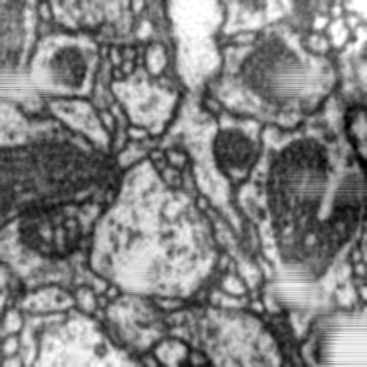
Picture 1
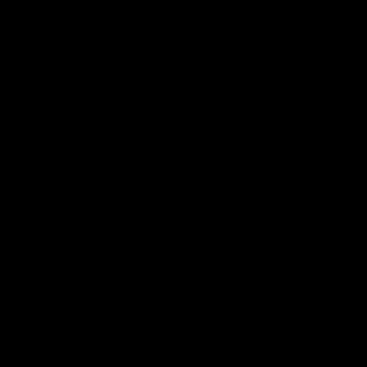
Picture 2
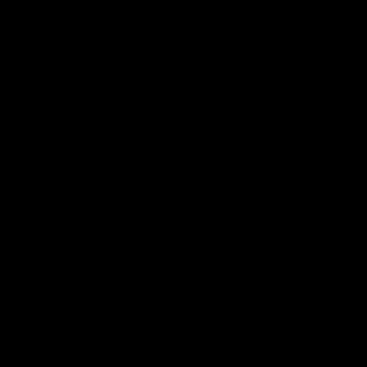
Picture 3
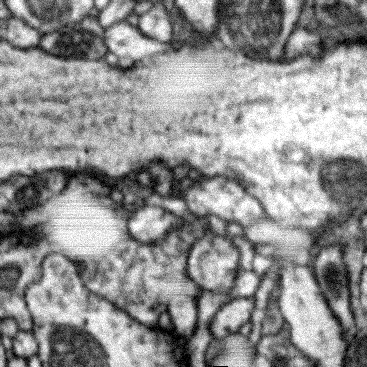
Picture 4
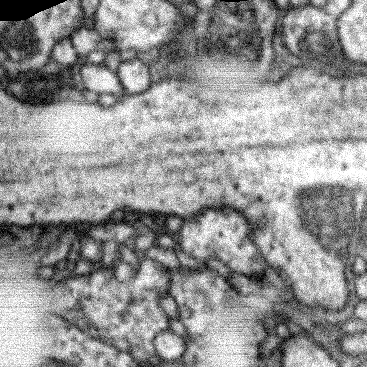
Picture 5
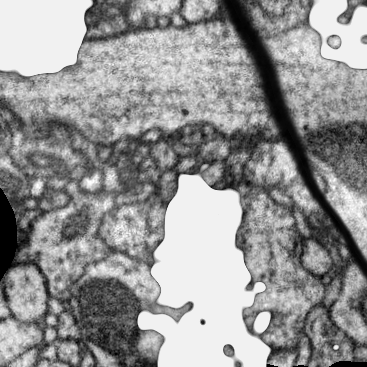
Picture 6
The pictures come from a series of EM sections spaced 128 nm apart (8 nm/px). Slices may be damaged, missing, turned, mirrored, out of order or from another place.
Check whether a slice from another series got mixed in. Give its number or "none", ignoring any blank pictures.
none

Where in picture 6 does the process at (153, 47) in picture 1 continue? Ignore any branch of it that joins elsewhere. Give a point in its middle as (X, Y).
(199, 7)

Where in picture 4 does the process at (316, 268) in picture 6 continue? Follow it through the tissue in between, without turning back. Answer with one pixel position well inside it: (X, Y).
(229, 319)

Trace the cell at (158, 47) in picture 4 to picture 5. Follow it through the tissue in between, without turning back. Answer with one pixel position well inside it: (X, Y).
(95, 77)

